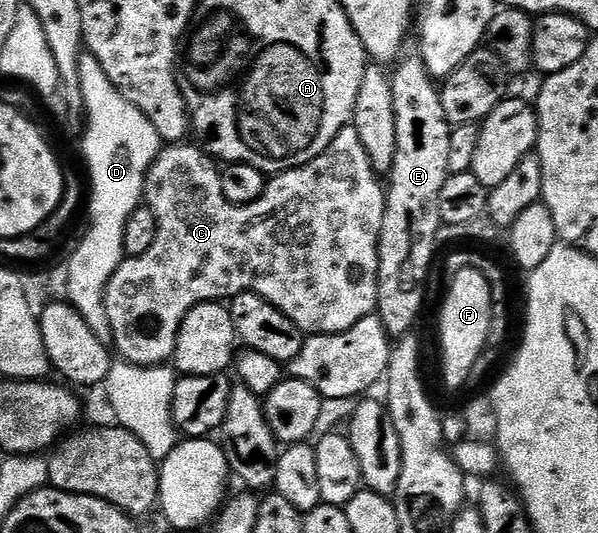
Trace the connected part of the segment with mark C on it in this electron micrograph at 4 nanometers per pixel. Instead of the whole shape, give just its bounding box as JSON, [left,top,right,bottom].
[105,126,387,368]

